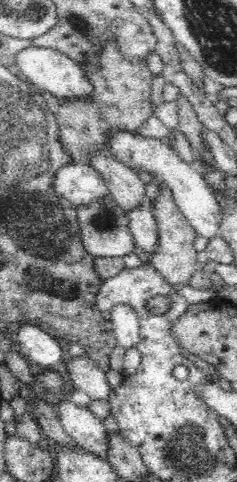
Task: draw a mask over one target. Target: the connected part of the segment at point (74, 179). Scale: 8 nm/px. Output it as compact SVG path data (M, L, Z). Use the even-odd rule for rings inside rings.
M72 161L63 167L57 168L57 171L54 172L50 189L57 195L65 198L69 203L78 207L97 200L102 200L107 194L109 194L105 180L91 163L75 164Z

